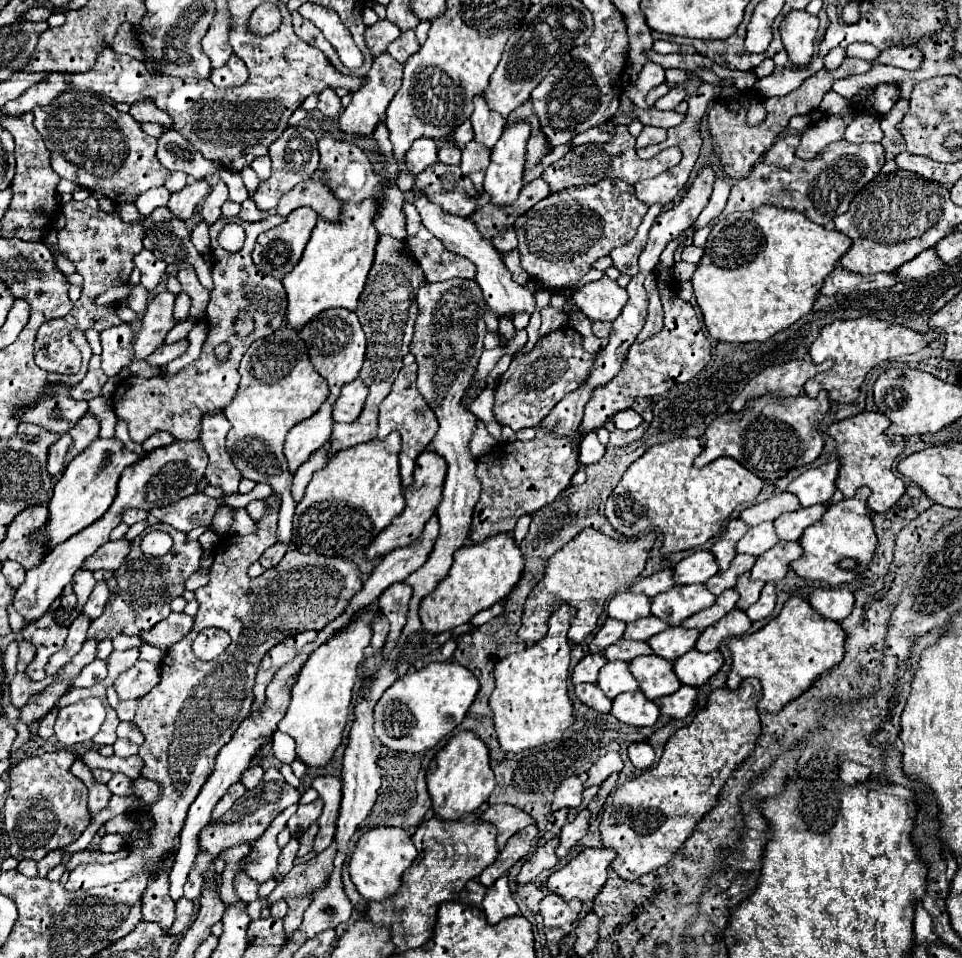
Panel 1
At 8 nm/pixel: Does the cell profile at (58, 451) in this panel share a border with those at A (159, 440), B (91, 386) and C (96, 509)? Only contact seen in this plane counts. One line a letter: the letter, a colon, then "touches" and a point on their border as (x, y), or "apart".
A: apart
B: apart
C: touches (61, 472)

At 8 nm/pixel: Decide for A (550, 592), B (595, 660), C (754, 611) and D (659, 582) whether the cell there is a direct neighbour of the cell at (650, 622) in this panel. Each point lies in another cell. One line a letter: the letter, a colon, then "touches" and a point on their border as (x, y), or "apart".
A: apart
B: apart
C: apart
D: apart

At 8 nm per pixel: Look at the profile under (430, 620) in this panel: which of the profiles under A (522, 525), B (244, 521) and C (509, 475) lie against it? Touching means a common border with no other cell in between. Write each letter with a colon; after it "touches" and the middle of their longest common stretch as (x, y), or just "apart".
A: touches (514, 539)
B: apart
C: touches (489, 537)

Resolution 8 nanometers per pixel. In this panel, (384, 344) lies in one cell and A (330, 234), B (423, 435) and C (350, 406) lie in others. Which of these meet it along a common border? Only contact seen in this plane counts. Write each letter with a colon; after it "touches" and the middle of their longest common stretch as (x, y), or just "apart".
A: touches (368, 273)
B: touches (383, 400)
C: touches (363, 404)

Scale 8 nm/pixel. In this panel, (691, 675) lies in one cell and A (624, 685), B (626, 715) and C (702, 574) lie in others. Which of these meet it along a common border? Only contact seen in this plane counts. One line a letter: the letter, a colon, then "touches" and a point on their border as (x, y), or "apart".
A: apart
B: apart
C: apart

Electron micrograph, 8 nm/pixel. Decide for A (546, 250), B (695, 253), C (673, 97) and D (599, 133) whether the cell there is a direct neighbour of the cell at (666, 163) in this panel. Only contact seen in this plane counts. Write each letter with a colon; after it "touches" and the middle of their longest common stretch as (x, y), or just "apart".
A: touches (594, 183)
B: apart
C: apart
D: touches (596, 143)

